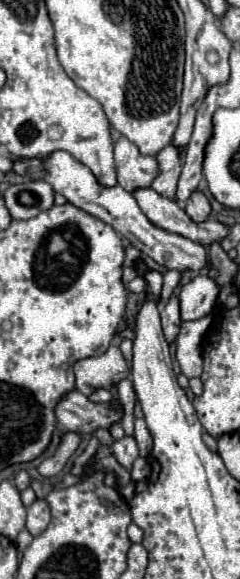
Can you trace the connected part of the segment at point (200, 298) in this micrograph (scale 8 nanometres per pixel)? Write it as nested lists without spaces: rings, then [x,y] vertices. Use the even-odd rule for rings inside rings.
[[[199,275],[193,281],[189,281],[179,293],[181,321],[195,321],[211,313],[217,301],[217,293],[219,293],[217,283],[207,275]]]

